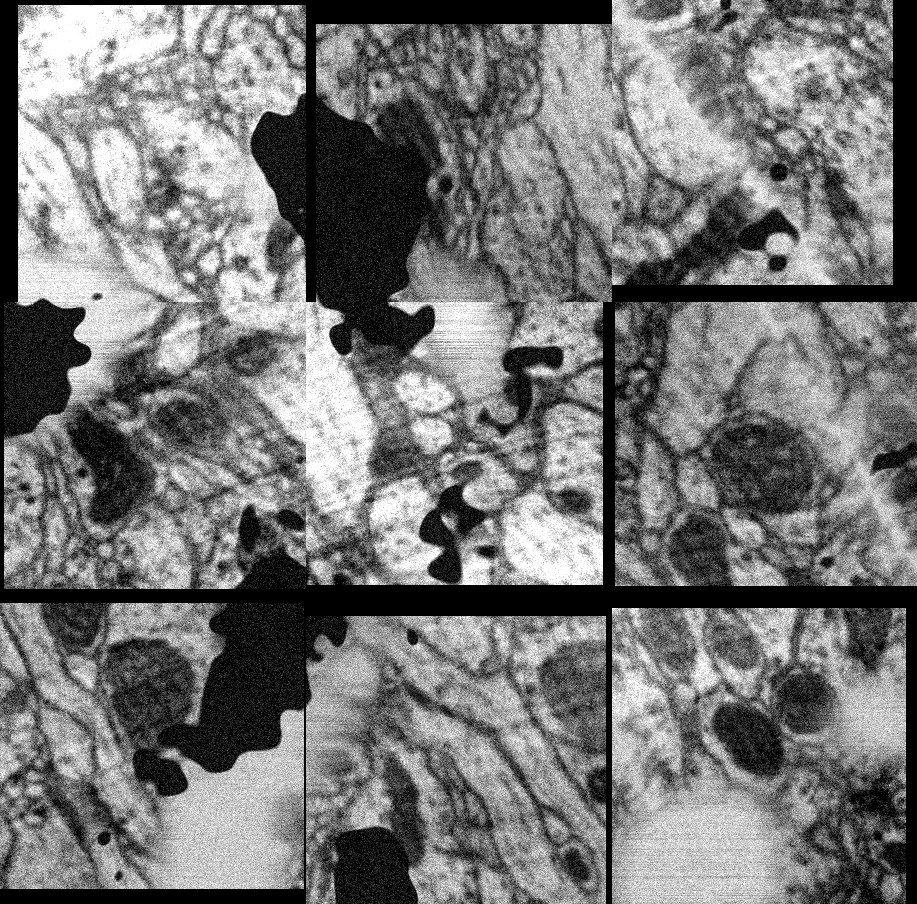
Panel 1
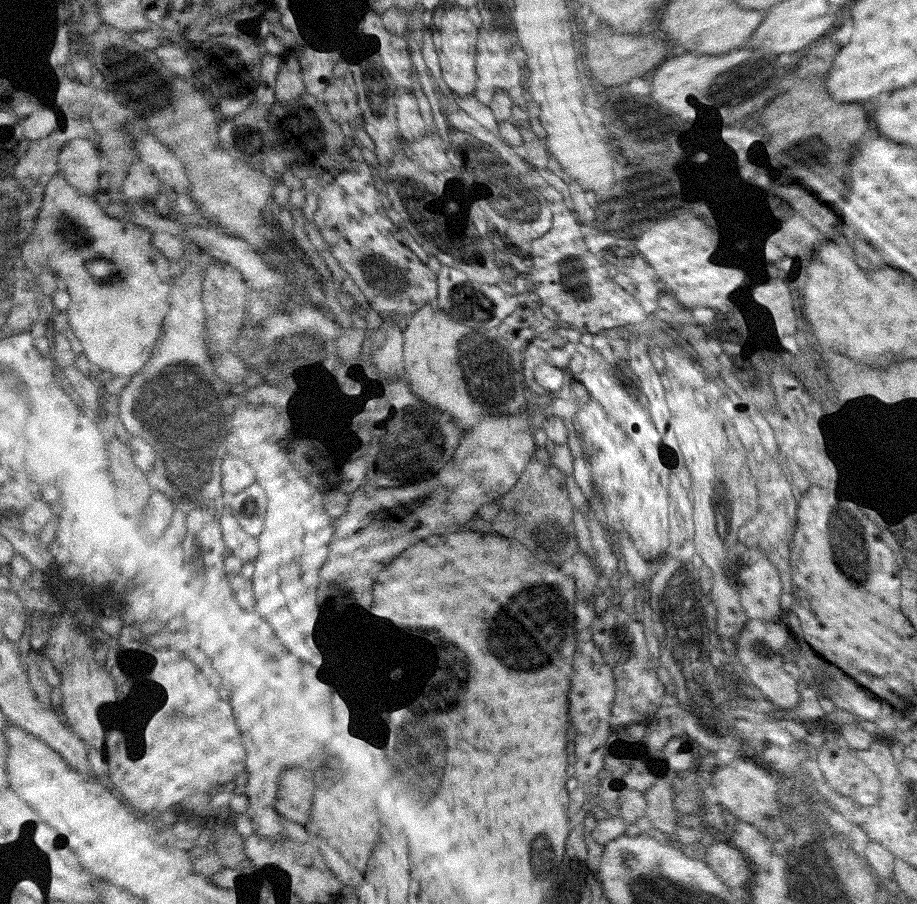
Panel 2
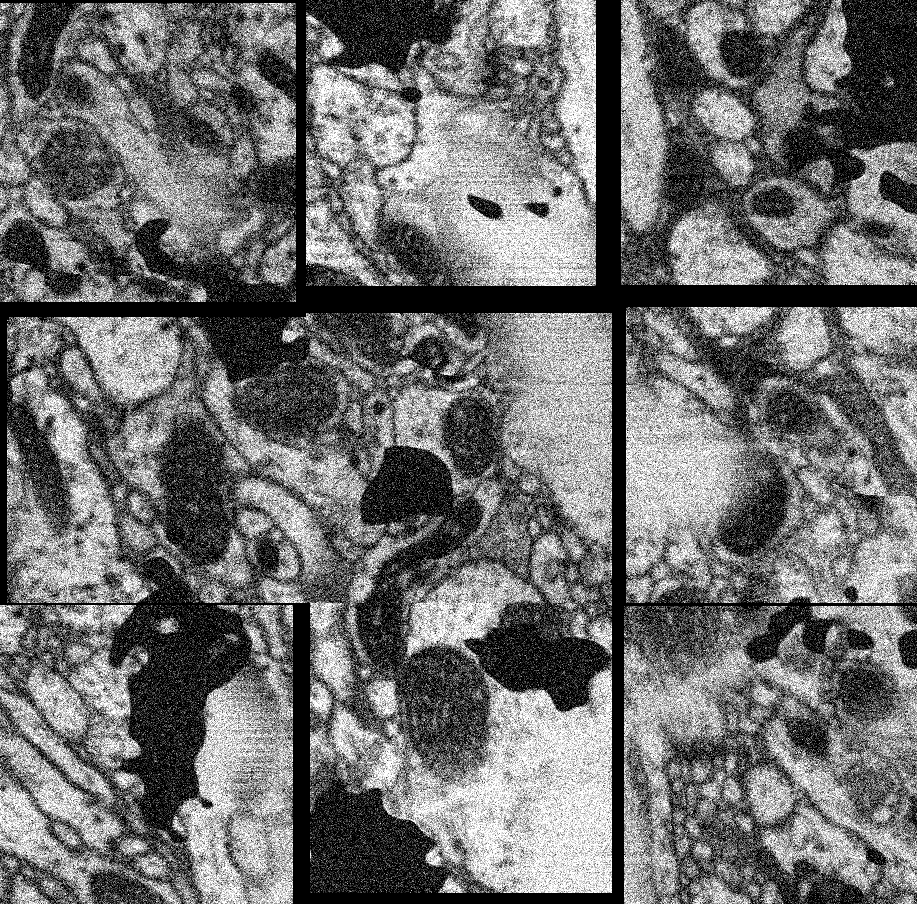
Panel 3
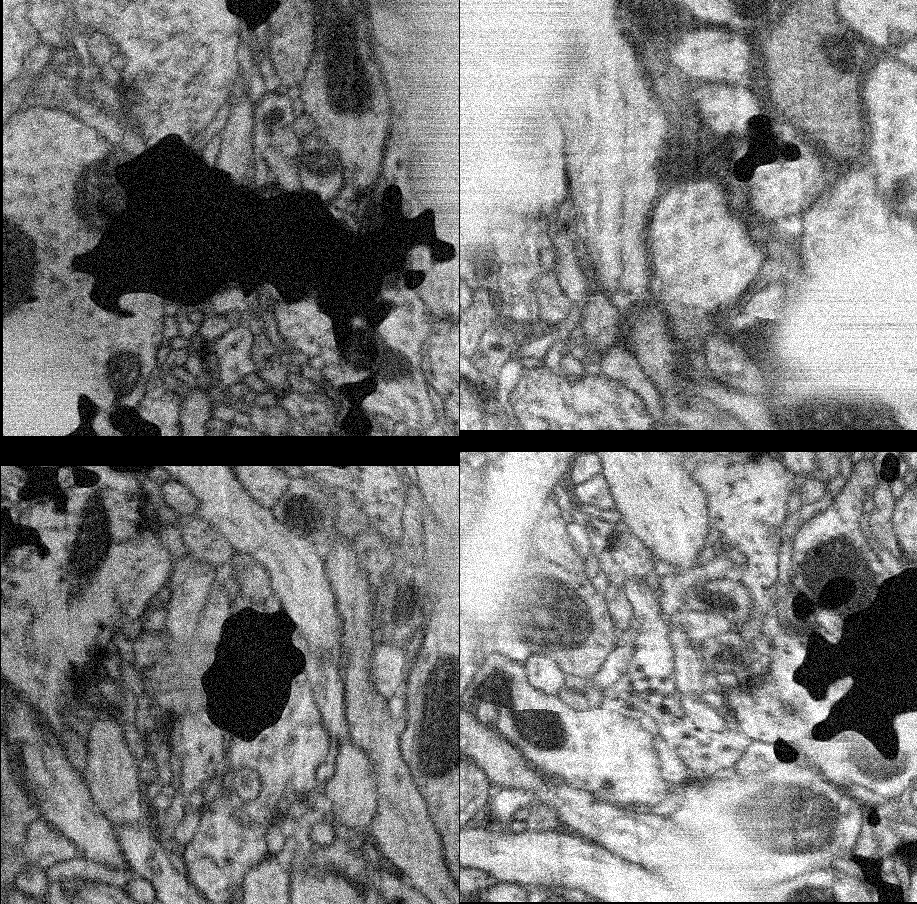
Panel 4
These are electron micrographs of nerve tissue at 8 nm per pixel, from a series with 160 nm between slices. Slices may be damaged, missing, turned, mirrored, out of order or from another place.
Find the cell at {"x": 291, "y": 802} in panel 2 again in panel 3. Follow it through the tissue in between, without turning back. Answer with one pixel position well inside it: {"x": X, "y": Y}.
{"x": 252, "y": 845}

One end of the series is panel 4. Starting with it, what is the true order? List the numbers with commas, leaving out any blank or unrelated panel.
4, 1, 3, 2

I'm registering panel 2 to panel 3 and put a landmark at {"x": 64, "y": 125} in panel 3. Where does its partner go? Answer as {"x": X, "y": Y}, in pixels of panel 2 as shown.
{"x": 111, "y": 96}

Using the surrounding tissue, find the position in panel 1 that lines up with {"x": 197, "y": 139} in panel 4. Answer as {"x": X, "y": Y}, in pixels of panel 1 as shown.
{"x": 22, "y": 578}

